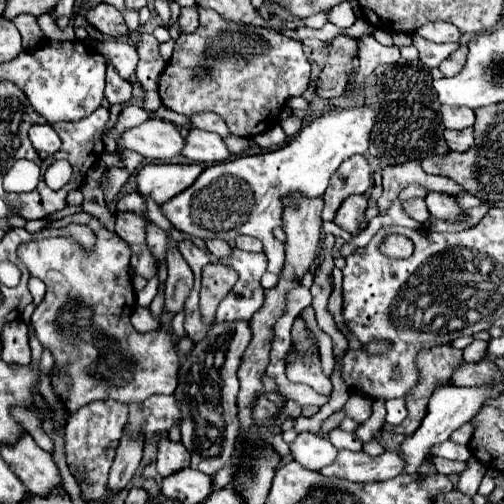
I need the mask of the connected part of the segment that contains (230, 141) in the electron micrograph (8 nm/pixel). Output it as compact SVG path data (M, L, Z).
M226 136L226 138L224 138L224 142L226 142L226 146L228 146L228 150L230 150L232 154L240 154L240 152L244 152L244 150L248 148L248 138Z

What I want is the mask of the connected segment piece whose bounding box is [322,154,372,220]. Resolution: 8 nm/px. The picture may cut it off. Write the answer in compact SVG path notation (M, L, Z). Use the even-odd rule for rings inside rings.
M356 154L348 158L348 162L342 162L336 170L336 174L330 178L330 186L324 192L324 210L322 220L334 220L336 210L340 204L352 196L352 194L364 194L372 188L372 170L364 156Z

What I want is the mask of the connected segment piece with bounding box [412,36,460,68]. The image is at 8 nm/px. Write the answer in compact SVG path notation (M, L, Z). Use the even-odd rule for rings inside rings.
M414 36L412 44L418 48L420 52L420 60L428 66L428 68L436 68L440 66L442 60L446 60L454 50L458 50L460 44L434 44L422 36Z

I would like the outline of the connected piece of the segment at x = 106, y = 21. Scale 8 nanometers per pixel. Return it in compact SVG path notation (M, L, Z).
M98 4L96 8L92 8L86 14L86 20L106 36L120 38L120 36L128 34L122 12L118 8L114 8L114 6L110 6L110 4Z

